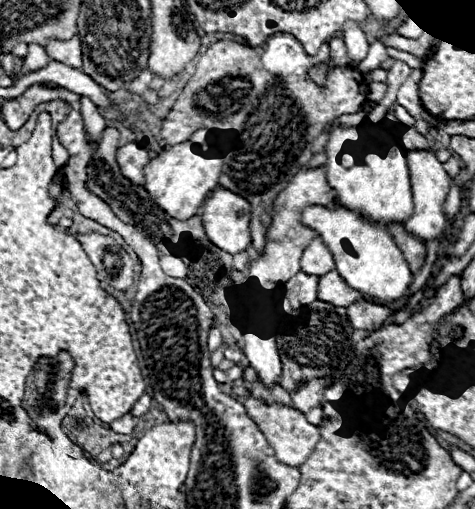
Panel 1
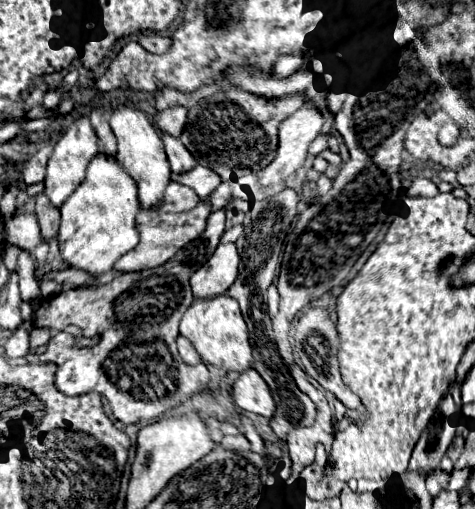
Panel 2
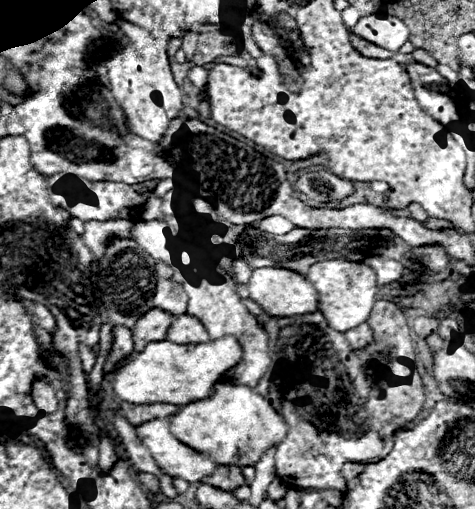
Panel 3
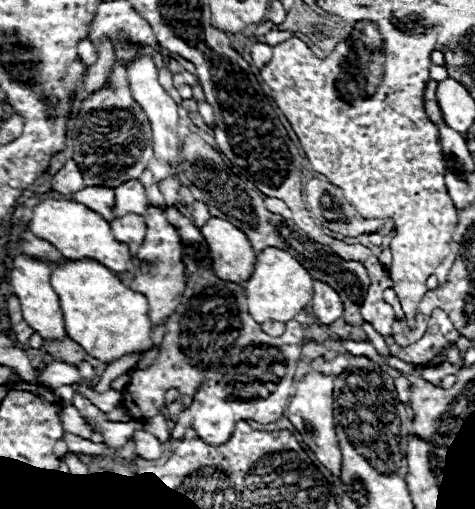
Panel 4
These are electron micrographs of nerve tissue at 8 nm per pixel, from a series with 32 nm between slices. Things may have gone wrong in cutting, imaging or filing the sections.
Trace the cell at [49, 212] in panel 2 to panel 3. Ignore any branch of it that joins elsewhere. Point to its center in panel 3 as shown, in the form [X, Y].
[227, 479]

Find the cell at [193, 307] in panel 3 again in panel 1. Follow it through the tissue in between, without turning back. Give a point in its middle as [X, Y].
[288, 240]

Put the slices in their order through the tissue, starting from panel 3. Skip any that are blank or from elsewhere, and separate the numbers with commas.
3, 1, 4, 2

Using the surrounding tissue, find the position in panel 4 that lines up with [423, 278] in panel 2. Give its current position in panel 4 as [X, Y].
[342, 114]

